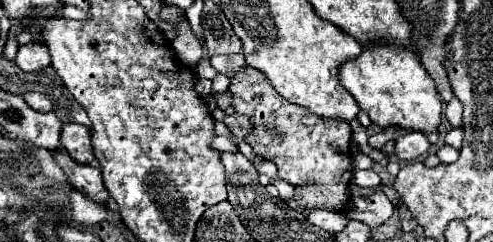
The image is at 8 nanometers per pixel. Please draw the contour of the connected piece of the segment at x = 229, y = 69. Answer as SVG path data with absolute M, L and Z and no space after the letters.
M215 55L211 57L211 65L217 69L217 73L223 73L227 77L231 77L235 73L235 69L245 65L243 55Z

